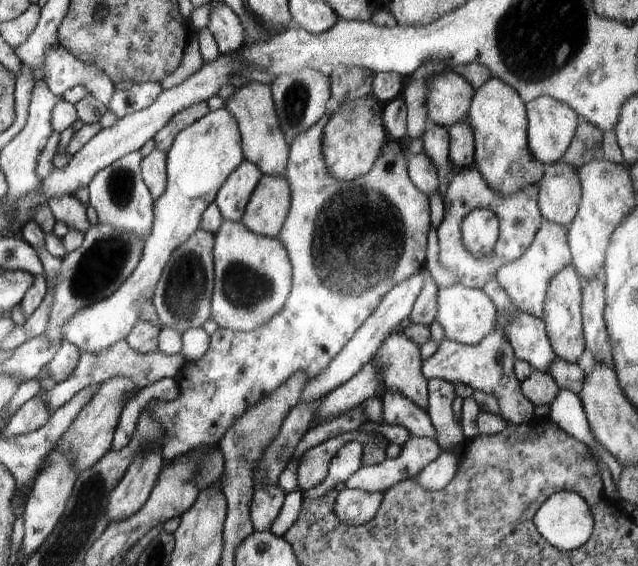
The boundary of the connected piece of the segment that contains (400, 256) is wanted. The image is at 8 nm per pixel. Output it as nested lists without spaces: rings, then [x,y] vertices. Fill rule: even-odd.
[[[325,115],[318,125],[311,126],[309,129],[302,131],[289,143],[289,165],[286,169],[285,176],[287,181],[290,182],[290,211],[289,215],[286,217],[285,227],[282,228],[281,235],[278,236],[278,240],[282,242],[282,246],[291,256],[291,269],[295,269],[295,289],[290,289],[291,297],[287,296],[287,309],[282,309],[283,313],[279,312],[273,320],[269,320],[263,327],[254,329],[249,333],[217,328],[213,334],[210,335],[210,349],[205,352],[205,355],[197,361],[186,362],[183,365],[185,370],[181,370],[184,372],[177,377],[178,396],[170,402],[153,400],[149,411],[151,412],[152,418],[162,425],[167,435],[167,439],[162,443],[161,451],[163,458],[167,459],[169,462],[175,458],[179,458],[180,455],[184,455],[185,453],[190,453],[191,451],[201,449],[205,446],[211,447],[217,445],[218,441],[226,435],[227,431],[245,415],[249,407],[259,403],[261,400],[265,400],[267,396],[270,396],[271,392],[277,391],[277,389],[279,389],[287,379],[293,377],[295,373],[303,371],[308,375],[309,379],[311,379],[325,372],[334,357],[337,356],[354,337],[354,333],[377,311],[379,304],[385,299],[387,293],[395,286],[401,284],[402,281],[414,276],[417,272],[425,270],[427,233],[429,233],[429,228],[431,227],[430,199],[429,195],[424,194],[422,190],[414,184],[412,179],[409,179],[410,175],[407,175],[408,163],[405,163],[405,157],[403,157],[404,151],[401,151],[401,145],[395,143],[395,140],[387,141],[385,147],[382,148],[381,155],[377,159],[373,174],[368,180],[340,180],[339,178],[335,178],[327,169],[324,153],[322,152],[322,137],[325,135],[325,123],[327,120],[329,120],[329,116]]]

